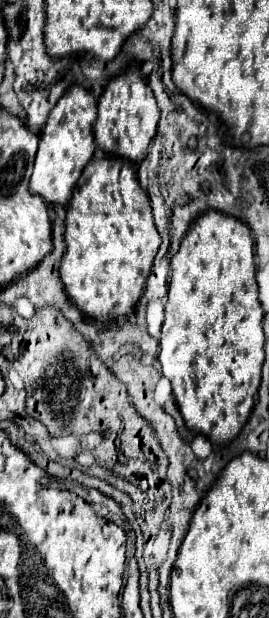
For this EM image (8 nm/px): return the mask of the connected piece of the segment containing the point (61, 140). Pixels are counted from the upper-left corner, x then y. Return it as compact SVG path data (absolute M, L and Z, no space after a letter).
M82 86L68 88L68 92L52 108L46 126L40 134L40 148L30 178L30 192L44 198L48 204L66 206L80 172L96 152L92 122L96 118L96 98Z

